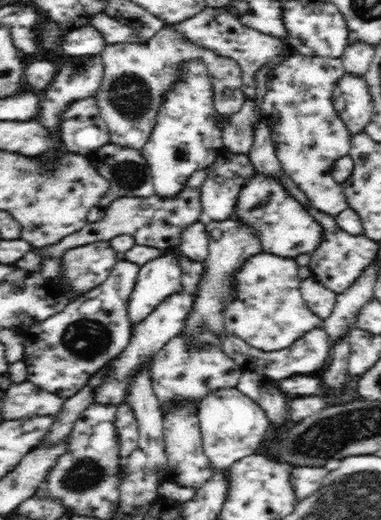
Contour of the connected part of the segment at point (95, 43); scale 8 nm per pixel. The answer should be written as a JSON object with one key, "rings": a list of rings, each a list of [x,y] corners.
{"rings":[[[81,24],[71,29],[61,42],[62,53],[72,57],[100,54],[107,42],[101,32],[91,24]]]}

